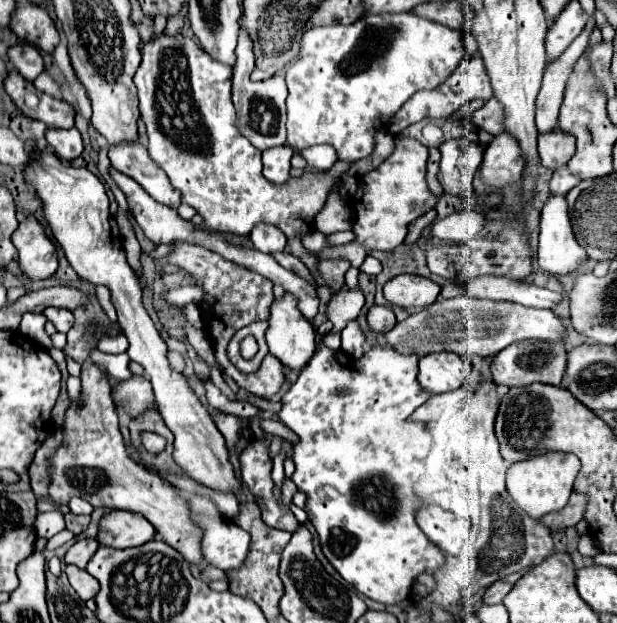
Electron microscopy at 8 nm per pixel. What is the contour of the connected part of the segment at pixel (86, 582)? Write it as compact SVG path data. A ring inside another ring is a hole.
M67 565L65 569L67 577L69 577L69 583L71 587L77 591L77 595L83 599L83 601L89 601L97 595L99 591L99 583L95 581L95 577L91 577L87 571L79 569L79 567L73 567L73 565Z

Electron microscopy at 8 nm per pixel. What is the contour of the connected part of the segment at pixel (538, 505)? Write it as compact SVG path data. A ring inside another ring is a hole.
M547 451L543 455L535 455L531 459L513 463L507 471L507 491L529 517L541 519L543 515L559 511L567 505L569 495L573 493L573 481L577 473L579 473L579 459L573 453Z

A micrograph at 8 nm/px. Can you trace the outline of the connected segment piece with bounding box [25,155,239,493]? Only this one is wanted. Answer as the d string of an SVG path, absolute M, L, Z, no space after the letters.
M55 155L39 157L39 165L31 165L31 169L25 171L25 179L29 185L35 187L37 195L41 197L45 217L53 229L53 235L63 247L65 257L75 269L75 273L93 285L105 285L111 289L111 303L117 309L119 327L129 339L127 353L133 361L145 367L145 377L153 385L159 413L163 415L165 425L175 435L175 463L195 481L217 491L233 493L239 487L239 479L235 479L233 465L229 463L225 439L215 427L205 405L189 387L187 377L175 371L167 359L169 349L159 337L159 331L155 329L149 313L143 307L141 285L135 277L135 271L125 259L123 239L117 221L109 213L109 199L101 179L89 169L77 169L71 165L65 167Z

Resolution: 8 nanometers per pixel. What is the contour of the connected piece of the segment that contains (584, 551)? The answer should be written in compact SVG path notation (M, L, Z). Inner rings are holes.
M587 533L581 535L577 549L579 549L579 553L581 553L583 557L595 557L595 555L601 553L601 545L599 545L597 541L593 541L593 537L589 537Z

